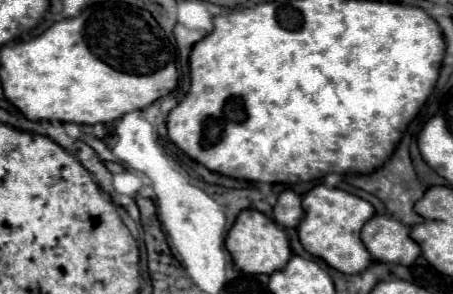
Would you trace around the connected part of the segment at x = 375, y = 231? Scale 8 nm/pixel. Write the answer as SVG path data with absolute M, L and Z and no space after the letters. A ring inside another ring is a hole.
M375 215L363 225L361 241L379 263L411 265L421 255L421 249L409 237L407 227L383 215Z

